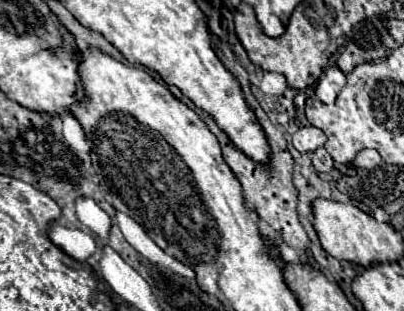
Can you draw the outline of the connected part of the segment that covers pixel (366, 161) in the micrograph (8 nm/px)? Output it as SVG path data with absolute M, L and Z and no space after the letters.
M363 149L357 157L355 157L355 161L353 161L353 165L355 167L363 167L363 169L373 169L373 167L377 167L377 165L381 165L381 155L375 151L375 149Z

